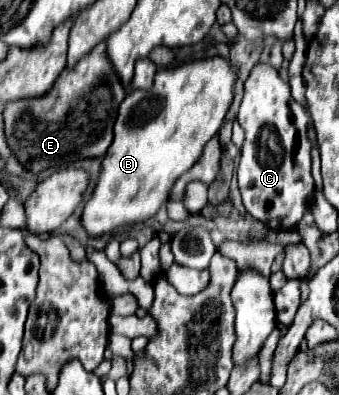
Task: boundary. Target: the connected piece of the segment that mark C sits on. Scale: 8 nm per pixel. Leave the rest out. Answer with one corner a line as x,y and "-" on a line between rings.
258,63
250,71
236,119
246,131
238,163
238,187
248,213
266,221
274,231
296,227
314,201
314,179
310,173
312,143
306,135
308,115
302,105
292,99
290,85
280,79
272,65

